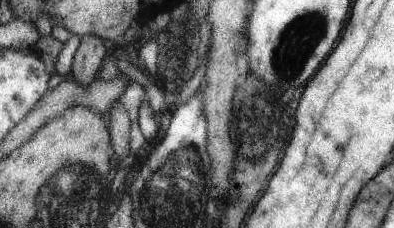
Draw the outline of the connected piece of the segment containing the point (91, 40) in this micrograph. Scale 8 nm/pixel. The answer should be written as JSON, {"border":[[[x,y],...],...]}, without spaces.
{"border":[[[83,35],[80,38],[70,71],[75,82],[89,86],[98,78],[98,72],[102,69],[102,62],[106,60],[107,54],[103,41],[98,35]]]}

